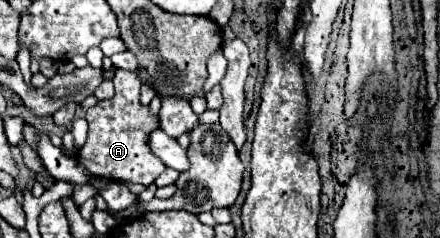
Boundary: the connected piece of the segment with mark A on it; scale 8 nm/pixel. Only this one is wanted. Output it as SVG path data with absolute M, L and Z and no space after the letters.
M117 70L113 84L115 84L115 96L111 100L101 100L87 110L85 120L89 122L89 136L85 146L77 152L77 160L95 178L127 180L133 184L149 186L167 168L149 150L147 144L149 134L159 128L159 116L155 116L149 110L149 106L143 106L139 102L141 80L135 72Z

